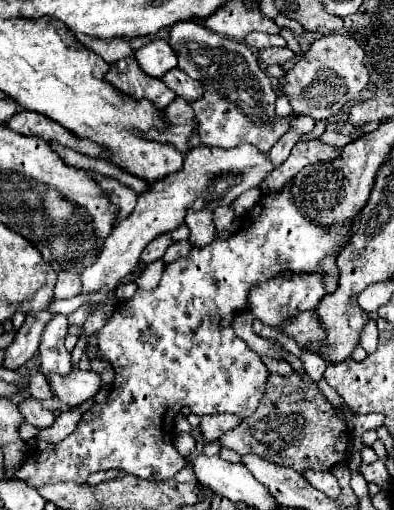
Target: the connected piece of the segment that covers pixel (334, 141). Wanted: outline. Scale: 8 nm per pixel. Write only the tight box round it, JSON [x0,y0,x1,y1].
[321,132,357,148]

